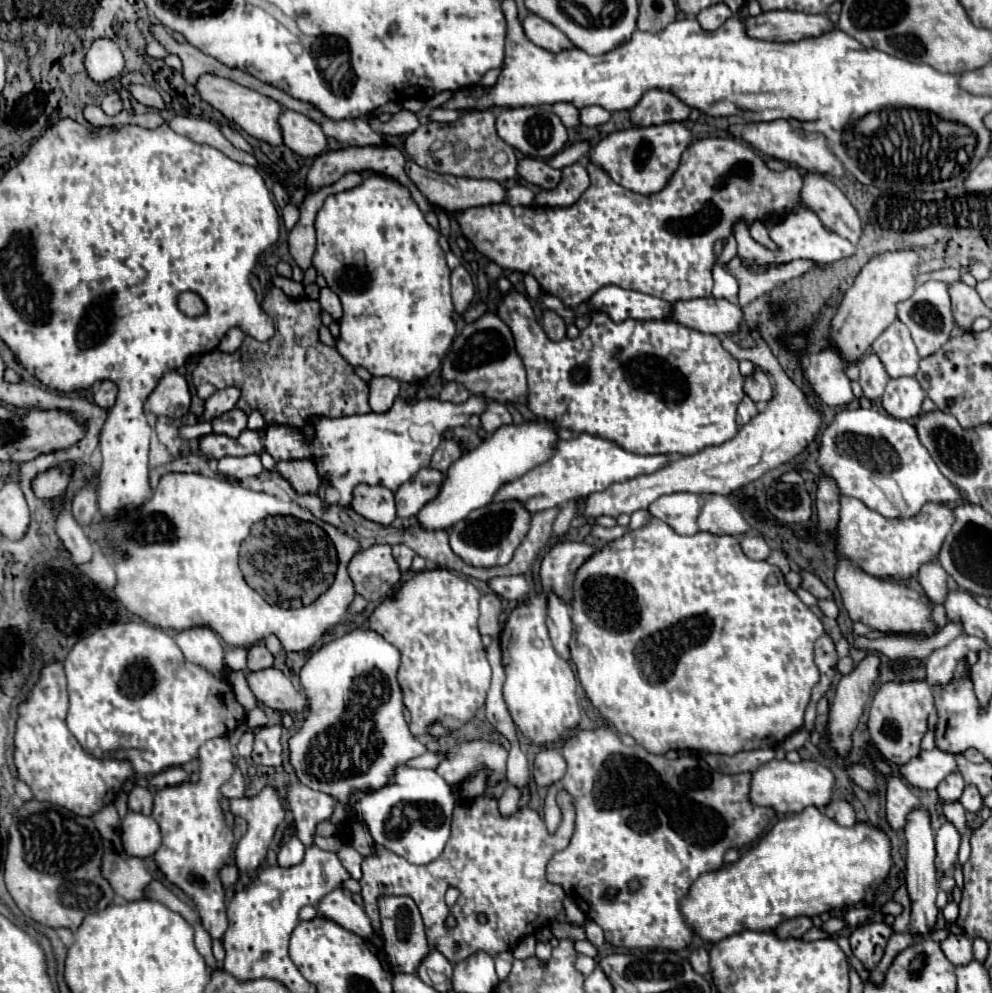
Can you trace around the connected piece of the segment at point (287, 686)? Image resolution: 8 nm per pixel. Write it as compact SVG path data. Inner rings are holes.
M264 669L248 673L248 683L256 699L266 707L288 713L308 711L308 699L304 697L304 693L294 689L292 681L280 669Z

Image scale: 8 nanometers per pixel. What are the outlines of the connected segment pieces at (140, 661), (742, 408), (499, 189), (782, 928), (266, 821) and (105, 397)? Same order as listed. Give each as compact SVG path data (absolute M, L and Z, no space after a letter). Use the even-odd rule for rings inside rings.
M114 623L114 625L108 625L104 629L98 629L96 633L80 639L68 653L66 661L64 661L64 667L66 667L66 677L68 677L68 697L70 697L70 709L68 709L68 729L72 731L72 735L80 741L82 747L86 747L86 737L88 733L94 733L98 737L98 747L94 751L90 751L92 755L96 757L106 757L106 751L108 751L108 757L112 759L130 759L134 763L134 771L138 775L156 775L156 773L162 773L164 769L168 767L178 767L178 765L184 765L184 763L190 763L194 759L198 759L198 749L200 745L204 745L204 741L208 739L214 739L214 737L226 737L230 735L242 721L246 721L246 709L238 703L228 679L224 677L214 677L212 673L208 673L204 667L198 667L198 665L192 665L180 651L180 647L176 645L176 641L166 635L164 631L160 631L160 627L154 627L154 625L142 625L142 623Z
M746 395L742 401L740 401L740 405L738 405L738 413L736 413L736 423L738 425L746 425L752 417L756 417L758 415L758 407L756 407L756 403Z
M412 159L406 161L406 173L418 185L418 189L430 203L436 203L448 211L464 211L464 209L478 207L478 205L496 205L506 199L506 189L498 181L480 181L480 179L440 175L440 173L434 173L434 171L428 171L416 165Z
M794 917L794 919L788 919L782 925L778 925L774 929L774 933L776 933L776 937L802 937L810 927L812 927L810 917Z
M266 785L258 795L254 797L242 797L242 799L232 799L230 807L234 809L236 815L244 817L248 821L248 831L246 835L240 839L238 847L236 847L236 865L240 871L256 871L266 857L266 851L274 839L276 829L280 827L280 823L286 817L286 809L282 805L282 797L278 793L278 789Z
M102 381L96 385L94 389L94 403L102 409L112 409L114 407L114 401L116 401L116 393L118 393L118 387L112 383L112 381Z

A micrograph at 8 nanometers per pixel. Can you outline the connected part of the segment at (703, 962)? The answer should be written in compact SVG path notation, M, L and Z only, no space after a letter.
M704 947L694 949L692 955L690 955L690 963L692 963L692 967L696 969L696 973L706 975L708 969L710 969L710 957L708 957L708 951L706 951Z

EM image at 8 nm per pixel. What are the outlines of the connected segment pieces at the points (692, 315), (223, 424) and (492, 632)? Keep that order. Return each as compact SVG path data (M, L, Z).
M688 299L688 301L676 301L672 303L672 309L676 309L676 313L672 313L670 321L676 321L688 329L696 329L702 333L714 333L714 335L730 335L738 331L740 325L740 307L726 301L726 299Z
M232 409L220 417L214 417L210 425L212 425L212 433L238 437L246 429L246 421L248 421L248 415L242 409Z
M495 593L482 595L480 621L478 621L478 629L482 635L490 635L492 639L496 639L500 635L499 615L502 611L501 601L498 601Z

